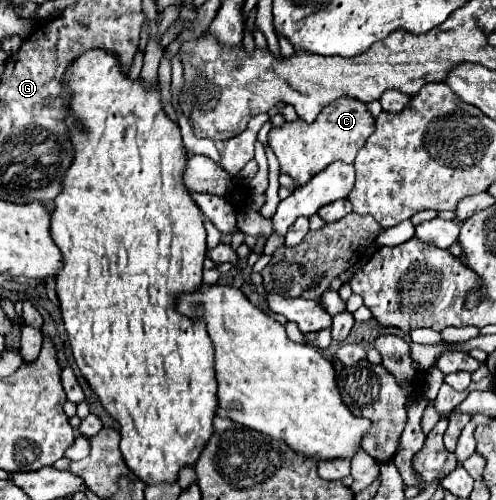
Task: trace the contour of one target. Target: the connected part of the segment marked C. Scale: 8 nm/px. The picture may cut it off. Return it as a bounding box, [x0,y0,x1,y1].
[268,95,374,187]

